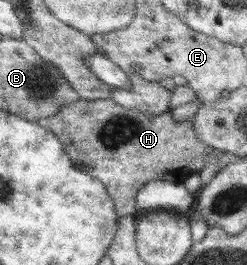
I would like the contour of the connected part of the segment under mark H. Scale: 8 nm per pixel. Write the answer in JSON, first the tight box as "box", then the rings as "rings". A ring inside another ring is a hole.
{"box":[37,98,218,217],"rings":[[[80,98],[68,106],[58,109],[57,115],[48,119],[40,119],[37,124],[49,128],[60,140],[64,151],[68,154],[76,168],[95,177],[113,200],[116,214],[119,217],[136,215],[136,194],[144,184],[152,180],[166,180],[183,183],[185,178],[194,173],[200,173],[206,162],[218,151],[201,142],[194,131],[194,117],[190,116],[184,122],[176,122],[171,111],[149,116],[138,109],[122,107],[114,100],[86,100]]]}

